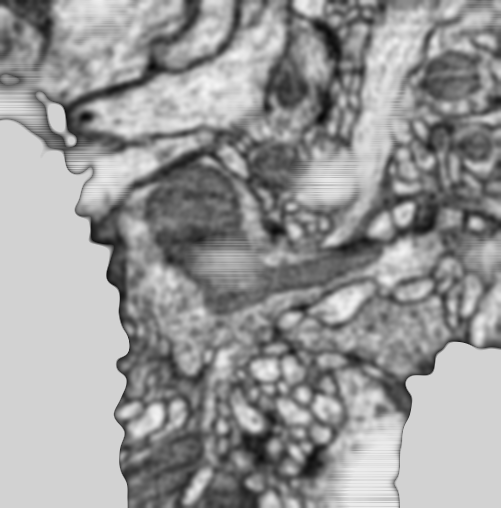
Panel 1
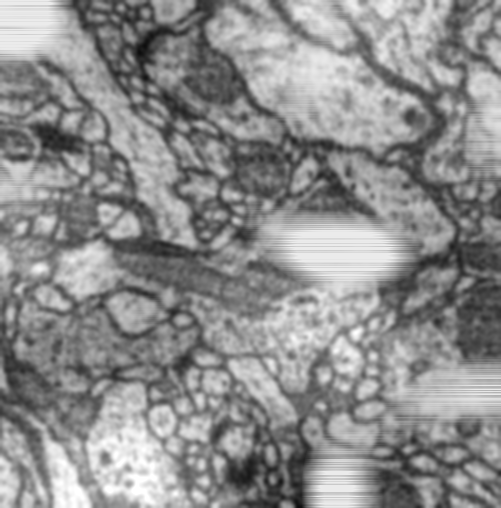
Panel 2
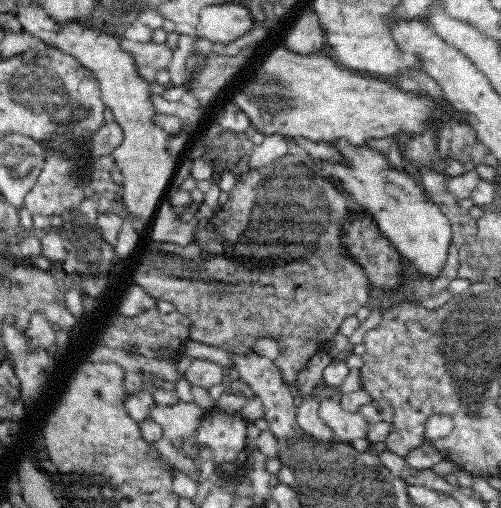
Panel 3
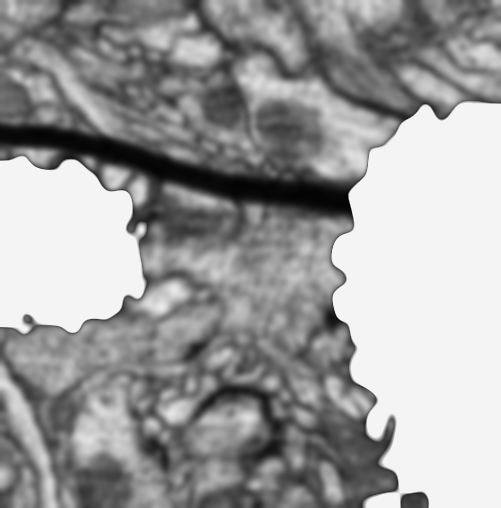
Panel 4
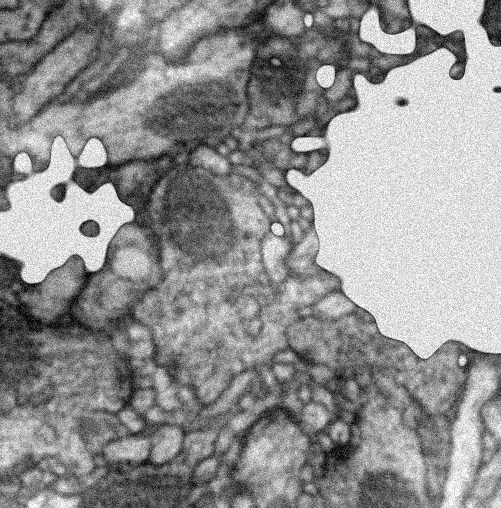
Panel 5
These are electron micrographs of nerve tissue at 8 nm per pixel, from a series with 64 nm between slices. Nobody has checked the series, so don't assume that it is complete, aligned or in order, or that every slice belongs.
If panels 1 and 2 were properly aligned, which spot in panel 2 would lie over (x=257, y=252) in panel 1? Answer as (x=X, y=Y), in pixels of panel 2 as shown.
(x=248, y=262)

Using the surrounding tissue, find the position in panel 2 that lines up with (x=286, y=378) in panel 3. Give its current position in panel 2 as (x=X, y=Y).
(x=288, y=395)

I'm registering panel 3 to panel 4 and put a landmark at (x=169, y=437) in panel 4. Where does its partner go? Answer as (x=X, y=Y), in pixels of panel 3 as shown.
(x=174, y=448)

